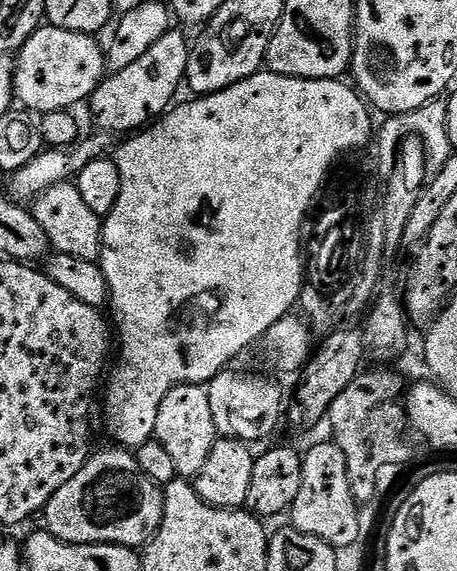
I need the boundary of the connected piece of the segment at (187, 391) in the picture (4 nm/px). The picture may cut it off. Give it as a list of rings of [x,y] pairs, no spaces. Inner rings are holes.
[[[205,385],[174,386],[168,392],[168,396],[164,396],[156,416],[154,438],[160,444],[164,444],[165,450],[172,455],[172,464],[176,464],[178,477],[187,480],[197,478],[200,468],[204,468],[204,460],[208,460],[208,452],[212,452],[219,437]]]

